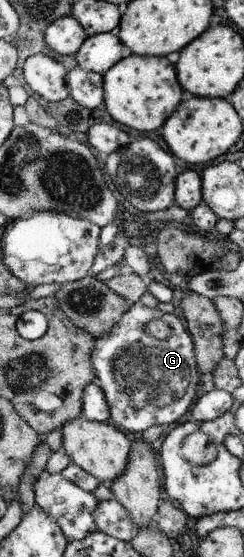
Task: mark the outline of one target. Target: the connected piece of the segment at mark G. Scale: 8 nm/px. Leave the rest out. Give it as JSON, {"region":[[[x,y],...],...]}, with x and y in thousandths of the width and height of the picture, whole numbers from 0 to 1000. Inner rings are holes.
{"region":[[[578,542],[533,546],[529,557],[496,569],[496,575],[443,596],[410,605],[393,607],[381,628],[373,630],[373,657],[389,671],[393,688],[410,693],[414,700],[426,704],[426,713],[447,734],[447,759],[467,767],[480,767],[492,774],[508,777],[541,777],[574,783],[586,774],[635,763],[693,763],[717,756],[734,756],[746,745],[754,745],[779,727],[791,724],[803,700],[811,700],[811,688],[824,684],[824,671],[807,661],[807,648],[799,643],[791,609],[779,603],[775,592],[754,587],[742,578],[742,567],[730,560],[713,564],[676,564],[648,553],[623,555]],[[627,573],[668,573],[680,582],[705,589],[705,601],[684,610],[643,610],[598,596],[586,596],[594,583]]]}

